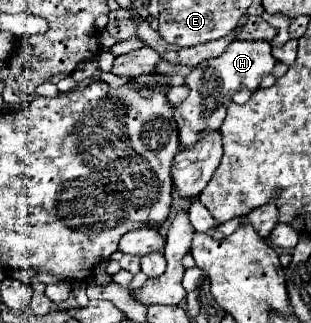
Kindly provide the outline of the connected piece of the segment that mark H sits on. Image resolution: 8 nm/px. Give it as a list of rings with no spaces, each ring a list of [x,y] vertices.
[[[231,41],[227,49],[205,63],[199,63],[187,77],[185,85],[189,87],[187,99],[175,107],[175,121],[179,129],[179,145],[193,147],[205,133],[217,131],[225,119],[225,109],[231,103],[235,91],[249,89],[255,91],[265,75],[271,74],[276,59],[272,55],[272,46],[265,41],[245,43],[245,41]]]

